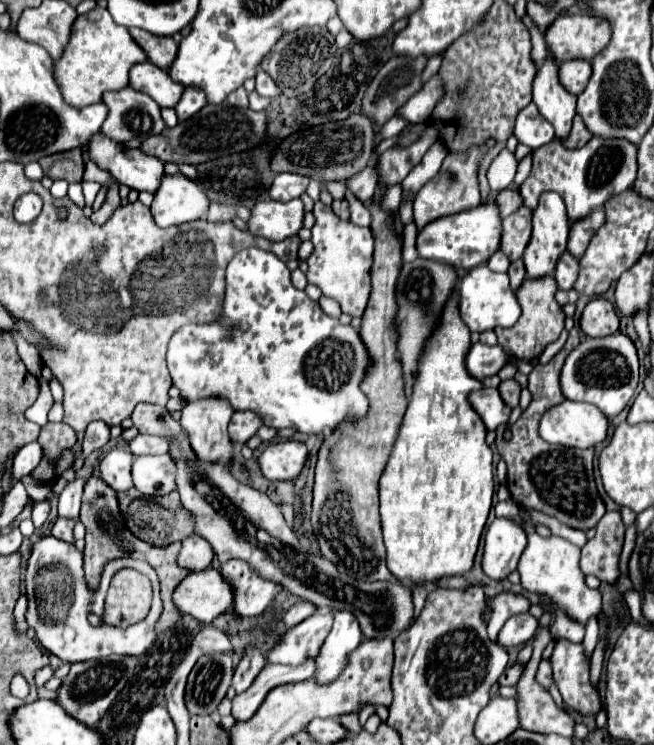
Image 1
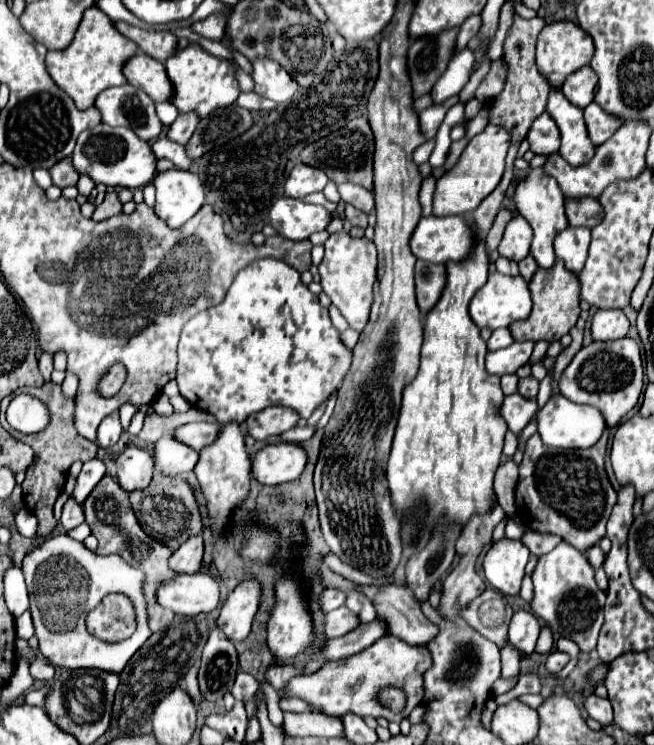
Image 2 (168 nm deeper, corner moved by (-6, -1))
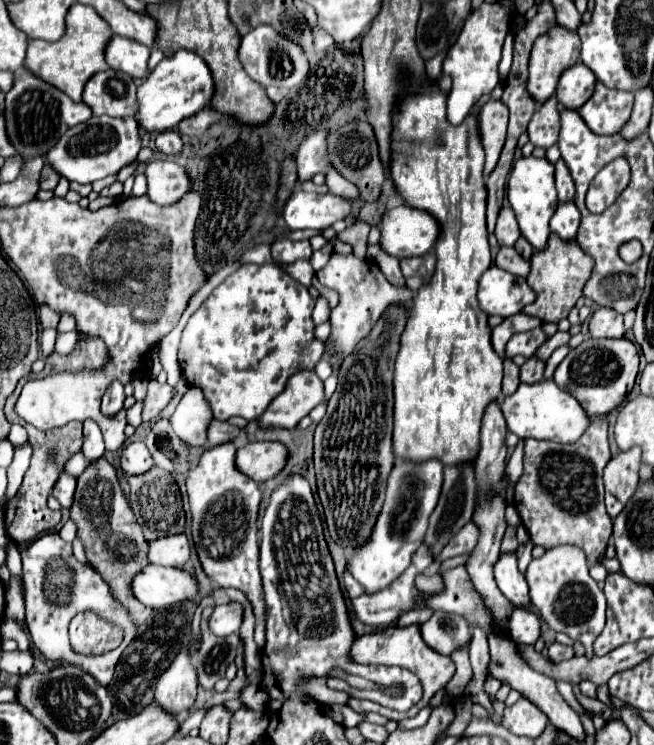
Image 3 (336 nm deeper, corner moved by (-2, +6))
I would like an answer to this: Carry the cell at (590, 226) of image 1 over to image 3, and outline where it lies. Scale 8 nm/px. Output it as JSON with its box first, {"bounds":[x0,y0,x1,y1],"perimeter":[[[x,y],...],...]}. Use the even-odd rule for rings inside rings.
{"bounds":[556,158,574,202],"perimeter":[[[560,158],[556,162],[556,190],[558,190],[558,200],[560,202],[568,202],[568,200],[574,200],[574,182],[572,182],[572,176],[568,172],[568,166],[564,164],[564,160]]]}

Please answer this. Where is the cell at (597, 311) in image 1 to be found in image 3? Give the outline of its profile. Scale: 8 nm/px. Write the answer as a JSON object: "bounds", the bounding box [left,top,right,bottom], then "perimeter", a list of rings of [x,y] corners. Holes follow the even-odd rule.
{"bounds":[590,308,624,338],"perimeter":[[[598,308],[590,318],[590,336],[592,338],[622,338],[624,336],[624,320],[612,308]]]}

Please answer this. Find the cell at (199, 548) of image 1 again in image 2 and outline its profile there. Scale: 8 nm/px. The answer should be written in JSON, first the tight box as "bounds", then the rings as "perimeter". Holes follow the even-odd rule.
{"bounds":[170,537,204,573],"perimeter":[[[192,537],[186,543],[182,543],[170,557],[170,567],[174,573],[198,573],[202,565],[204,555],[204,543],[202,537]]]}

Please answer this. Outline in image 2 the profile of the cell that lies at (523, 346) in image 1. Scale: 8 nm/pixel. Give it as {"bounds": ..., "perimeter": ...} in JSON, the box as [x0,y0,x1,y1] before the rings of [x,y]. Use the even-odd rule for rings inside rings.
{"bounds":[510,259,580,341],"perimeter":[[[556,259],[556,263],[550,269],[538,269],[530,281],[530,293],[532,293],[532,313],[524,321],[516,321],[510,325],[510,331],[516,341],[558,341],[562,335],[566,335],[578,321],[580,315],[580,279],[576,273],[568,271],[564,267],[562,259]]]}

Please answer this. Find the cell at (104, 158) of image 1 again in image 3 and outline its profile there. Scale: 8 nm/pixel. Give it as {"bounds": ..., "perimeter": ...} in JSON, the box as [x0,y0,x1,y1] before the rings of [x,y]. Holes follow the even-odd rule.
{"bounds":[46,116,142,184],"perimeter":[[[92,116],[88,122],[70,128],[46,154],[46,160],[52,164],[52,168],[56,168],[56,172],[60,172],[60,176],[76,180],[80,184],[90,184],[94,180],[114,176],[122,168],[136,162],[140,150],[142,150],[142,138],[134,118]]]}

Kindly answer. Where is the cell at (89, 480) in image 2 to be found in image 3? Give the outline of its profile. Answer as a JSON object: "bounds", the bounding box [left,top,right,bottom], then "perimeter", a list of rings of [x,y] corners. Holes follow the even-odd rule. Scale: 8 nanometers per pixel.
{"bounds":[82,420,104,464],"perimeter":[[[86,420],[84,422],[84,446],[82,454],[86,458],[86,464],[92,464],[92,460],[100,460],[104,456],[104,440],[102,432],[96,422]]]}

